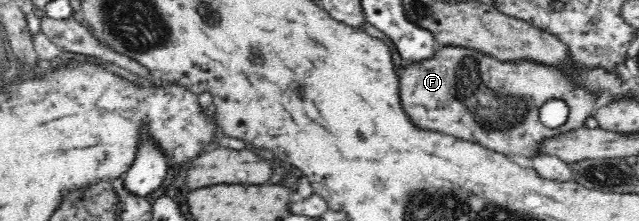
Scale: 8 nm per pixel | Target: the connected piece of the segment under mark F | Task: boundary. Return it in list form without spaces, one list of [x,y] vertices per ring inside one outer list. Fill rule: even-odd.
[[[439,46],[429,60],[409,63],[399,77],[401,106],[417,128],[471,140],[509,156],[523,155],[531,158],[539,155],[541,141],[583,127],[585,121],[604,102],[601,100],[604,93],[589,93],[577,85],[574,82],[574,72],[570,70],[545,66],[533,60],[501,62],[483,52],[462,46]],[[551,99],[563,100],[569,105],[567,122],[557,128],[543,126],[538,117],[540,106]]]

